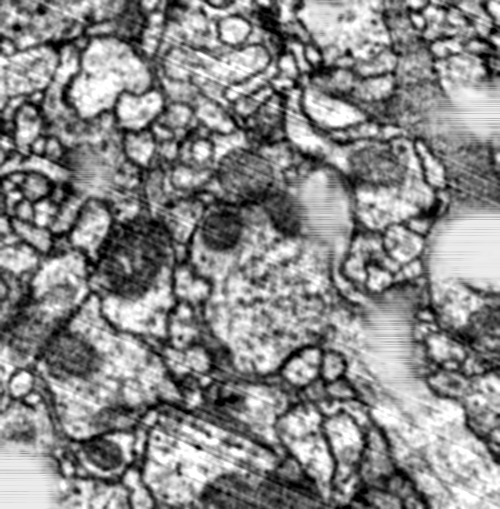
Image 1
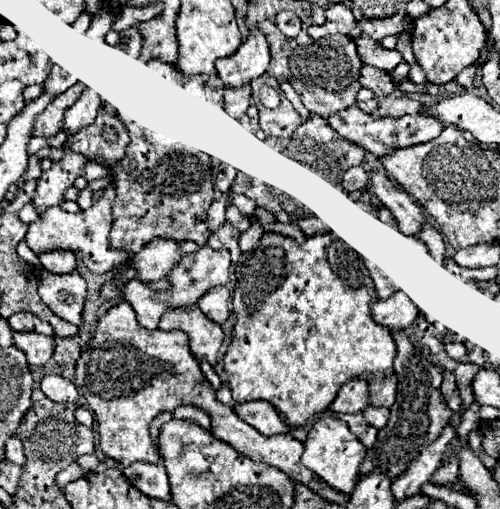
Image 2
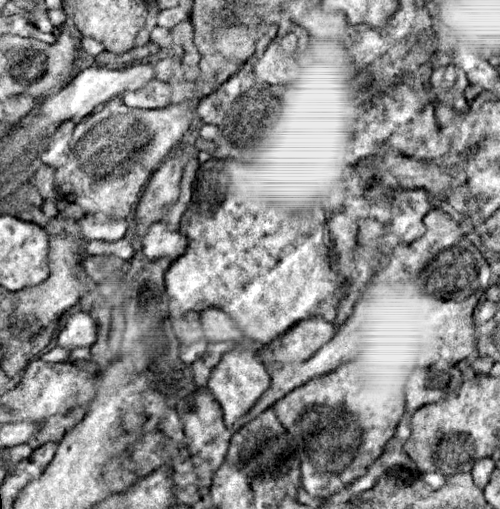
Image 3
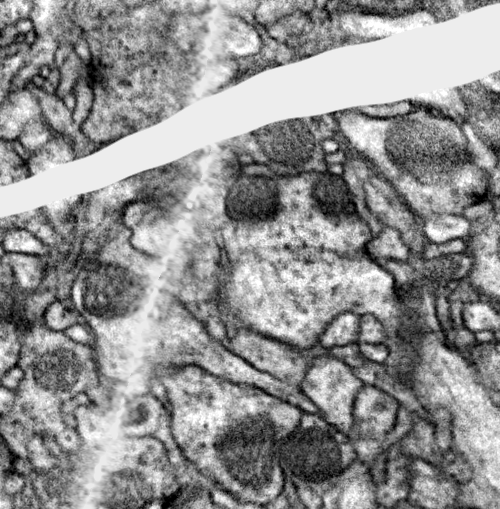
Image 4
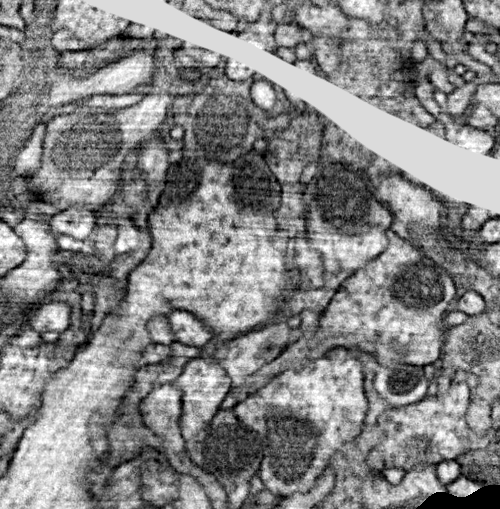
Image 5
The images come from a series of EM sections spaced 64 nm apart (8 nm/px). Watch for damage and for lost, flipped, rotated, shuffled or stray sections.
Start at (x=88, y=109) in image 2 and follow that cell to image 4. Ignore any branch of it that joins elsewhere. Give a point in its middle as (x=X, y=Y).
(x=51, y=27)

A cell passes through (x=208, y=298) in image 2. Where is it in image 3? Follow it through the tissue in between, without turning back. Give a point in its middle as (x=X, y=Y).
(x=343, y=232)

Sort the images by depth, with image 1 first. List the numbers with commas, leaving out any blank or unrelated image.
1, 5, 4, 3, 2

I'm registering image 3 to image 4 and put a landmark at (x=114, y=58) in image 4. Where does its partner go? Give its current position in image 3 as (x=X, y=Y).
(x=407, y=83)

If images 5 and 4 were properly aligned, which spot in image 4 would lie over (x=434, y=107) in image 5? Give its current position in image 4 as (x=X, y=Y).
(x=77, y=114)

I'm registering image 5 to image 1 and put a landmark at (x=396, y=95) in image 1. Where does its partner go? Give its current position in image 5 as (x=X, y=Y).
(x=60, y=74)

